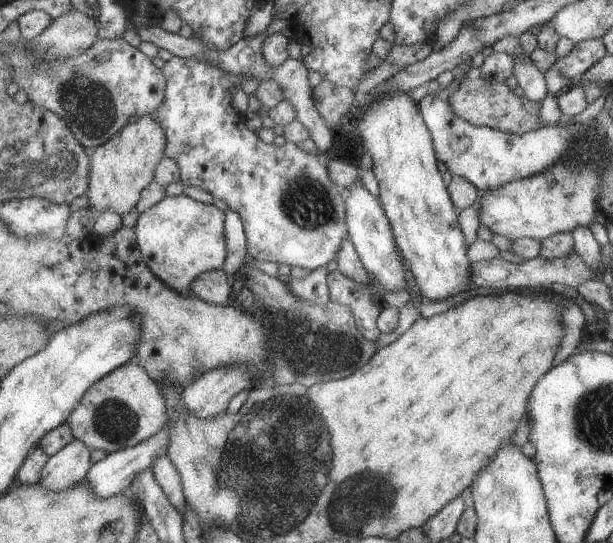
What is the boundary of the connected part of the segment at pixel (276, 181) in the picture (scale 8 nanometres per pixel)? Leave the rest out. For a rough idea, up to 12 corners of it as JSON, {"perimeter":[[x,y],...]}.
{"perimeter":[[178,57],[149,116],[183,188],[239,216],[247,256],[307,271],[346,232],[324,158],[265,144],[249,79]]}

